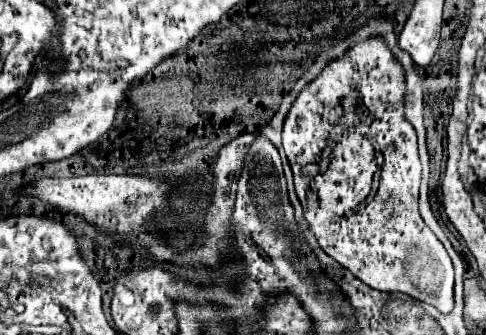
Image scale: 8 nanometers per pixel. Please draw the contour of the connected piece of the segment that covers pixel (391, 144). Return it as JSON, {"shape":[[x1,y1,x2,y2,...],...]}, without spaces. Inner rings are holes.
{"shape":[[374,35,374,37,370,37,370,39,366,39,366,41,358,41,358,43,354,43,354,45,352,45,352,47,350,47,350,49,348,49,348,51,346,51,346,53,344,53,343,56,331,61,327,68,322,69,322,73,320,73,320,75,318,75,318,77,316,77,314,81,310,81,310,83,308,83,308,85,306,85,306,87,304,87,304,89,302,89,302,91,298,93,298,97,296,97,296,101,292,103,292,107,290,107,290,111,288,111,288,115,286,115,286,119,284,119,284,125,283,125,283,130,282,130,282,145,286,153,286,156,288,158,288,161,290,163,291,169,292,169,295,191,303,207,304,217,306,217,306,221,308,221,308,225,310,225,310,231,312,231,312,233,316,235,316,239,318,239,318,243,320,243,320,247,322,247,322,251,326,251,326,253,328,253,328,255,330,255,332,259,336,259,336,261,338,261,338,263,340,263,342,267,346,267,346,269,348,269,348,271,350,271,350,273,352,273,354,277,358,277,360,281,364,281,364,283,366,283,366,285,370,285,372,289,378,289,378,291,388,291,388,293,392,293,392,291,398,291,398,293,406,293,406,295,410,295,410,297,414,297,414,299,418,299,418,301,424,301,424,303,430,303,430,305,434,305,434,307,436,307,436,309,438,309,440,313,444,313,444,315,448,315,448,313,450,313,450,311,454,309,454,269,452,269,452,261,450,261,450,257,448,257,448,253,446,253,446,249,442,247,442,243,440,243,440,241,436,239,436,235,434,235,434,233,430,231,430,227,428,227,428,225,426,225,426,223,422,221,422,217,420,217,420,213,418,213,418,187,420,187,420,171,422,171,422,167,420,167,420,157,418,157,418,141,416,141,416,129,414,129,414,127,412,127,412,123,410,123,410,121,406,119,406,115,404,115,404,107,406,107,406,77,404,77,404,69,402,69,402,65,398,63,398,59,396,59,396,57,392,55,392,51,390,51,390,47,386,45,386,41,384,41,384,37,380,37,380,35],[355,121,356,121,356,131,368,131,368,133,372,135,372,139,376,139,376,143,380,145,380,153,382,153,382,157,384,157,384,163,382,163,382,171,380,171,380,187,376,189,376,195,368,195,368,199,362,199,362,203,358,203,358,205,354,205,354,207,350,205,350,209,344,209,344,211,350,211,348,215,338,215,338,213,336,213,336,215,334,215,334,213,326,213,326,215,324,215,324,213,322,213,322,209,324,209,324,205,322,205,322,199,314,199,314,195,312,195,312,199,310,199,310,195,308,195,308,193,310,193,310,185,318,185,318,179,320,179,320,175,322,175,322,171,319,171,318,173,312,174,310,176,310,175,306,175,306,173,304,173,302,169,304,169,304,167,306,167,309,164,319,163,319,161,322,158,322,149,324,149,324,141,326,141,326,137,328,137,328,133,330,133,330,129,332,129,332,125,336,124,333,128,332,135,336,135,336,138,337,138,339,134,348,133,349,128,352,127,352,125,354,125]]}

